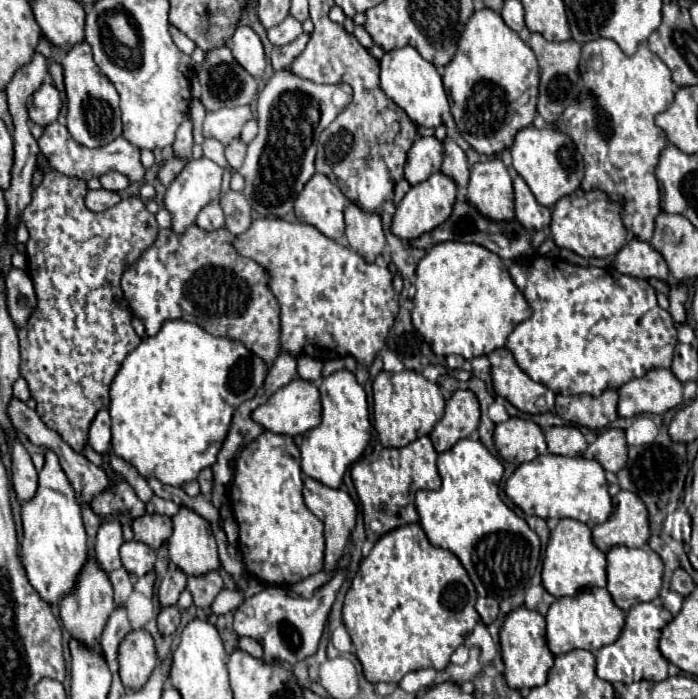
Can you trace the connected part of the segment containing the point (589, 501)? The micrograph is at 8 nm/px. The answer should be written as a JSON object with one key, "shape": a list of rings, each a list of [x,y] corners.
{"shape":[[[539,455],[515,469],[505,483],[505,495],[527,515],[541,519],[569,517],[589,527],[607,521],[613,511],[603,467],[597,461],[587,461],[585,457]]]}

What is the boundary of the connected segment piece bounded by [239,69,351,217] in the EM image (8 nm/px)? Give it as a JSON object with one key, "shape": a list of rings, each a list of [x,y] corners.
{"shape":[[[291,69],[277,71],[259,93],[257,101],[257,123],[259,133],[247,145],[245,161],[239,173],[245,177],[243,197],[261,217],[285,217],[295,203],[295,197],[303,191],[305,183],[315,173],[315,153],[321,131],[351,103],[351,87],[349,85],[319,85],[295,75]]]}

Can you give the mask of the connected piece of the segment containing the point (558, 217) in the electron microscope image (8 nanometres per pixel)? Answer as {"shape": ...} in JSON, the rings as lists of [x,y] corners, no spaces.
{"shape":[[[577,189],[555,203],[551,215],[551,237],[559,247],[569,249],[585,259],[615,255],[627,241],[627,229],[621,223],[621,205],[609,201],[607,195],[599,191]]]}

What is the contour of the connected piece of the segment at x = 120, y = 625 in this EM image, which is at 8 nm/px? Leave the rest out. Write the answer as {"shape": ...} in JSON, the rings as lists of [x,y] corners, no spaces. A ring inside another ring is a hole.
{"shape":[[[117,607],[111,613],[111,617],[105,625],[103,637],[101,637],[101,653],[103,653],[107,663],[117,663],[119,645],[129,631],[131,631],[131,623],[127,619],[127,611],[123,607]]]}

